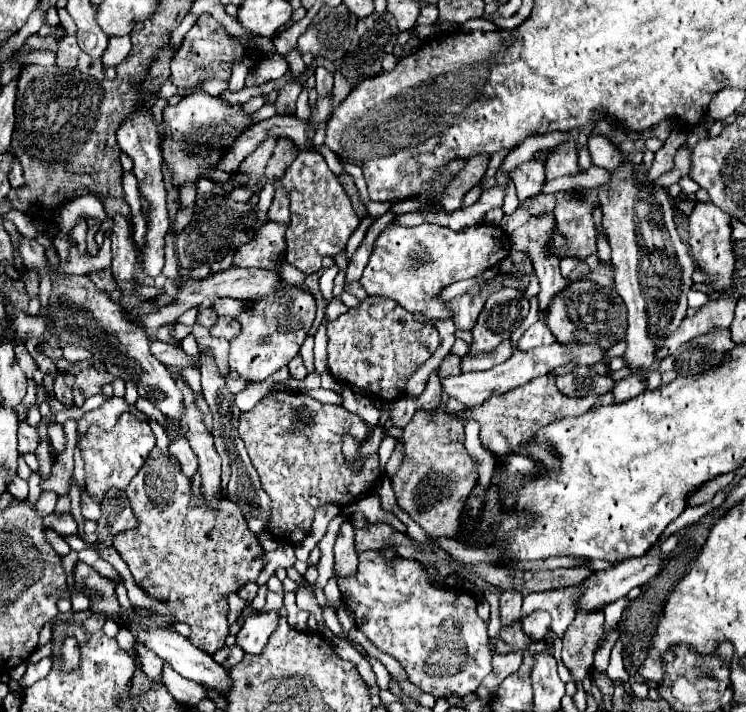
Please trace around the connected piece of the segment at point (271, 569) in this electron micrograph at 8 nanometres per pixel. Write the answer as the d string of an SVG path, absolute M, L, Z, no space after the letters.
M280 544L280 548L276 552L266 552L266 566L262 570L262 574L258 576L258 586L266 584L266 580L278 570L278 568L289 569L294 566L296 556L294 556L294 546L292 544Z

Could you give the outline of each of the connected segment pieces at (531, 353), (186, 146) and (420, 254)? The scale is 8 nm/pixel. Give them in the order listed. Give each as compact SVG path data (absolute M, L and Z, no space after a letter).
M550 344L550 346L542 346L542 348L532 348L532 350L516 350L510 360L486 370L486 372L468 372L468 374L458 374L458 376L450 376L446 380L442 380L442 388L444 392L448 392L450 398L456 398L458 402L462 402L464 406L480 406L484 404L488 398L492 396L500 396L500 394L506 394L538 376L546 376L550 374L552 370L560 368L560 366L568 366L570 362L576 362L576 364L584 364L584 366L590 366L590 364L606 364L610 362L610 358L606 356L606 350L602 350L598 344L574 344L574 348L566 348L566 344Z
M208 94L184 96L176 106L166 106L162 116L166 134L162 154L166 168L172 172L172 186L176 190L186 184L196 184L196 180L212 170L212 166L232 148L234 140L238 140L238 136L252 126L252 114L244 112L242 104L230 104L220 96L212 98Z
M392 222L374 242L374 250L362 272L360 284L368 294L392 298L412 314L422 314L430 320L448 320L452 318L452 312L440 298L440 292L458 280L474 278L496 266L508 254L510 238L500 226L476 224L454 232L434 224L408 228Z

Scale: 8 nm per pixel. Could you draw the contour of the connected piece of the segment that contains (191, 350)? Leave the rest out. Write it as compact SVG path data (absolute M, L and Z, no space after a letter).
M192 333L188 334L182 341L181 346L184 351L194 358L195 365L198 365L197 356L199 353L196 339Z

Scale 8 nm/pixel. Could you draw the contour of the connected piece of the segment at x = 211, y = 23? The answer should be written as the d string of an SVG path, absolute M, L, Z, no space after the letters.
M202 14L198 22L190 28L190 32L184 36L182 46L178 48L178 52L170 62L170 72L172 72L170 80L178 88L192 88L198 82L212 80L212 78L228 80L232 62L242 60L244 56L248 56L248 50L238 42L234 42L230 34L226 34L226 30L210 14Z

